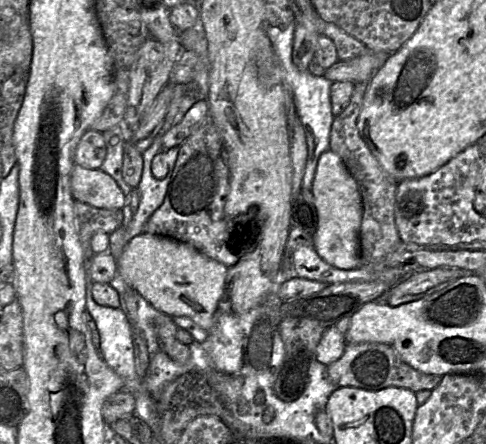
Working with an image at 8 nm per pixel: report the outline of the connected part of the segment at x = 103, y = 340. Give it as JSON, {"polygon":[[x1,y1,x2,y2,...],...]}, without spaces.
{"polygon":[[92,285,86,288,86,310,93,317,100,334,99,352,103,360,127,385,127,390,134,393,139,388,139,383,135,383,135,353,133,345,133,331,126,314,120,308,112,308,99,305,92,297]]}

